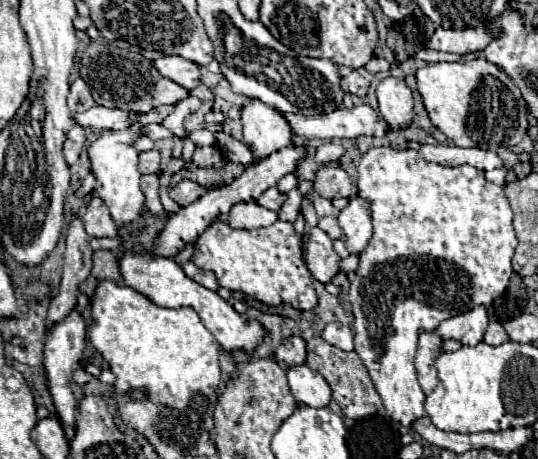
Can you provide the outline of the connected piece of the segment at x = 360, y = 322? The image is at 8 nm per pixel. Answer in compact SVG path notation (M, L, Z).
M371 148L367 150L357 166L359 172L359 180L357 180L357 188L359 188L359 196L367 198L371 202L371 218L373 218L373 236L367 242L365 250L359 254L361 264L359 270L355 272L355 276L351 278L351 286L349 286L349 300L353 306L353 316L355 316L355 352L359 354L359 358L363 360L363 364L369 370L369 376L385 404L385 410L389 414L389 418L401 422L403 426L411 426L413 420L425 416L423 404L425 404L425 394L417 382L417 370L413 366L415 362L415 352L417 352L417 338L419 334L427 332L427 330L435 330L437 324L441 320L447 320L451 316L463 314L473 310L475 306L489 306L497 296L501 296L509 284L509 276L511 276L511 256L513 250L517 246L517 238L513 232L513 212L509 208L507 196L505 196L505 188L491 184L485 180L483 172L473 168L473 166L455 166L455 168L447 168L447 166L435 166L431 162L425 162L415 150L403 150L397 152L393 148Z

